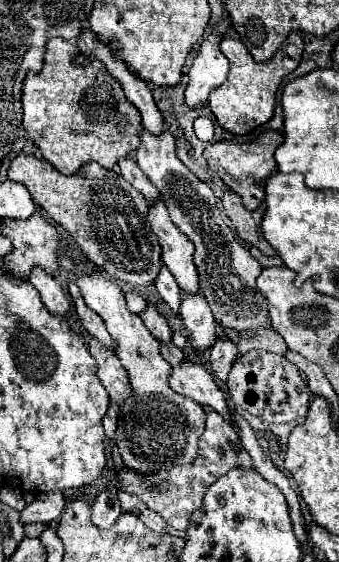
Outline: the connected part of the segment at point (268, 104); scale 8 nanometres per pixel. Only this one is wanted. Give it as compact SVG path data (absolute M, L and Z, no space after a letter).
M291 33L283 45L283 51L279 51L267 63L255 63L245 45L239 39L231 37L225 37L221 41L221 53L229 59L231 67L227 81L221 87L217 87L217 91L209 93L209 107L219 127L223 127L233 135L247 135L273 117L277 89L283 83L283 79L297 69L303 55L303 39L299 33Z

